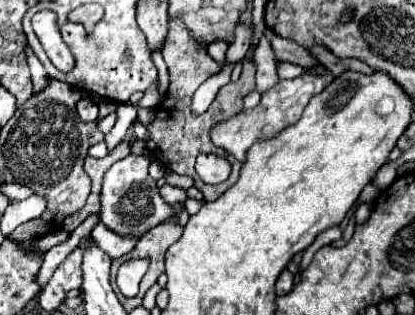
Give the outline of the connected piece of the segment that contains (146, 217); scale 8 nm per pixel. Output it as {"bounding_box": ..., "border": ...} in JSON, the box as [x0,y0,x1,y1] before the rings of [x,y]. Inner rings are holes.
{"bounding_box":[100,155,180,235],"border":[[[128,155],[126,159],[114,163],[106,175],[104,175],[104,187],[102,187],[102,209],[100,209],[100,217],[102,223],[118,233],[118,235],[142,235],[146,233],[150,227],[156,227],[158,223],[166,221],[174,211],[180,209],[180,205],[176,205],[174,209],[168,207],[156,187],[156,181],[148,175],[148,165],[150,165],[150,157],[144,155]]]}

